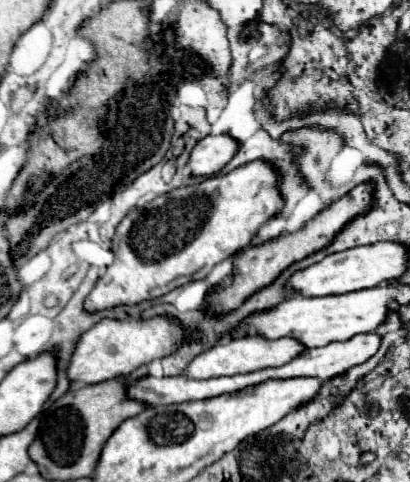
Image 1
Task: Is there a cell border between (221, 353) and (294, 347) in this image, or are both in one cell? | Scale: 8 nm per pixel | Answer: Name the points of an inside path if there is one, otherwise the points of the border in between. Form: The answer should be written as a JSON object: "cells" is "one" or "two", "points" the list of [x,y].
{"cells":"one","points":[[258,361]]}

